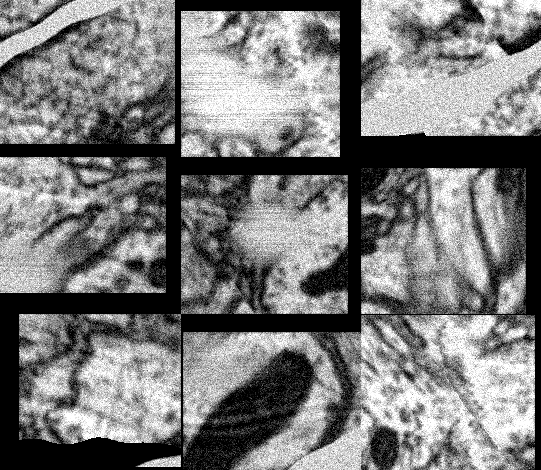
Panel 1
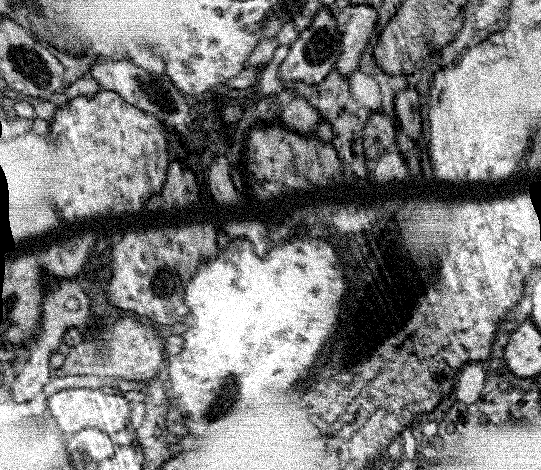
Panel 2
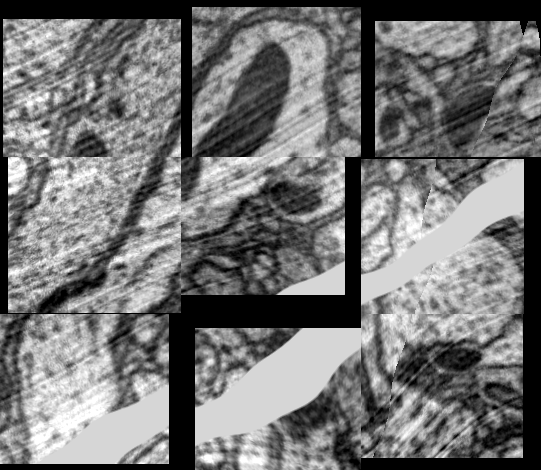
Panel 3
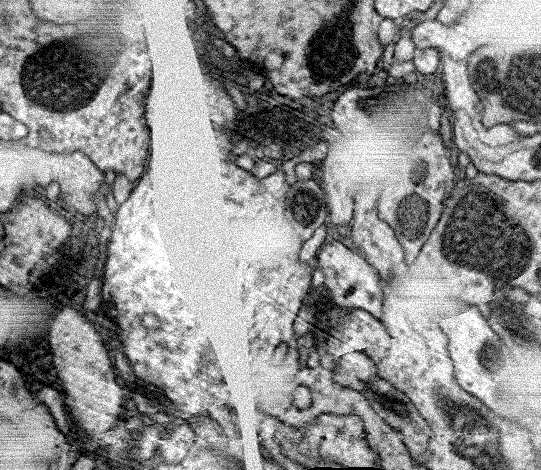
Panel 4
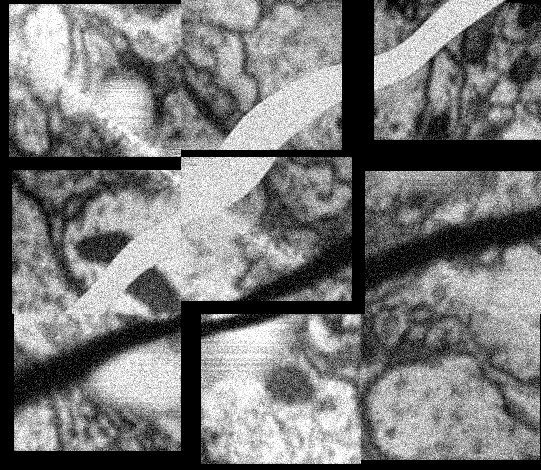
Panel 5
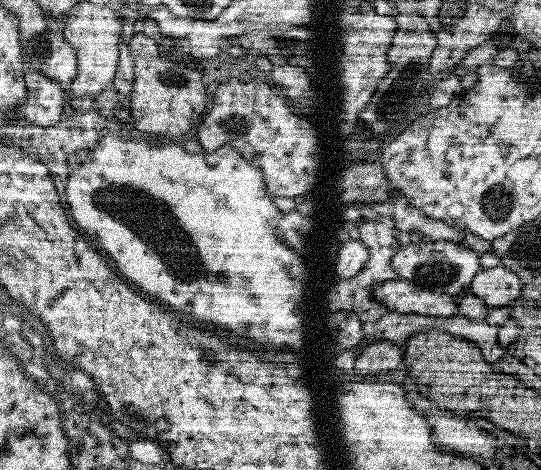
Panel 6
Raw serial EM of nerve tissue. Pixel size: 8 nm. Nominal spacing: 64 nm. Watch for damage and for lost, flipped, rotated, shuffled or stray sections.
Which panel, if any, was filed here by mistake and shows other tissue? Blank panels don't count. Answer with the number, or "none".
4

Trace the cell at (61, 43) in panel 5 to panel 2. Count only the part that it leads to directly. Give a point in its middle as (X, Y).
(72, 409)

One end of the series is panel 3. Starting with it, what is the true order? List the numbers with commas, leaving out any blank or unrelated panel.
3, 1, 6, 5, 2

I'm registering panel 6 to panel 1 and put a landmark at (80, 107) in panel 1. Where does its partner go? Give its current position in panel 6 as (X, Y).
(144, 383)

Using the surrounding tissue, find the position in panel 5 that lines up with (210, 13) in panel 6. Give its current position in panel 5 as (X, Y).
(157, 17)

